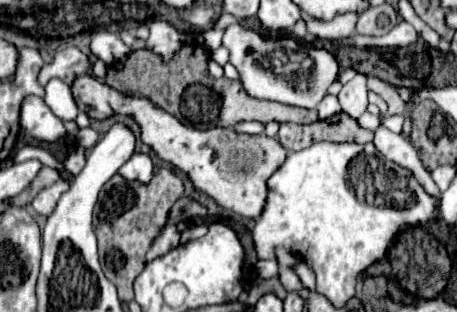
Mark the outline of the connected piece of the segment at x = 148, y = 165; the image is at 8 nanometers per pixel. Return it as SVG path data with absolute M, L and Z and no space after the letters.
M134 153L132 159L128 159L128 163L124 163L124 167L120 167L118 171L124 179L136 179L140 183L148 183L152 179L152 161L148 155L142 153Z

